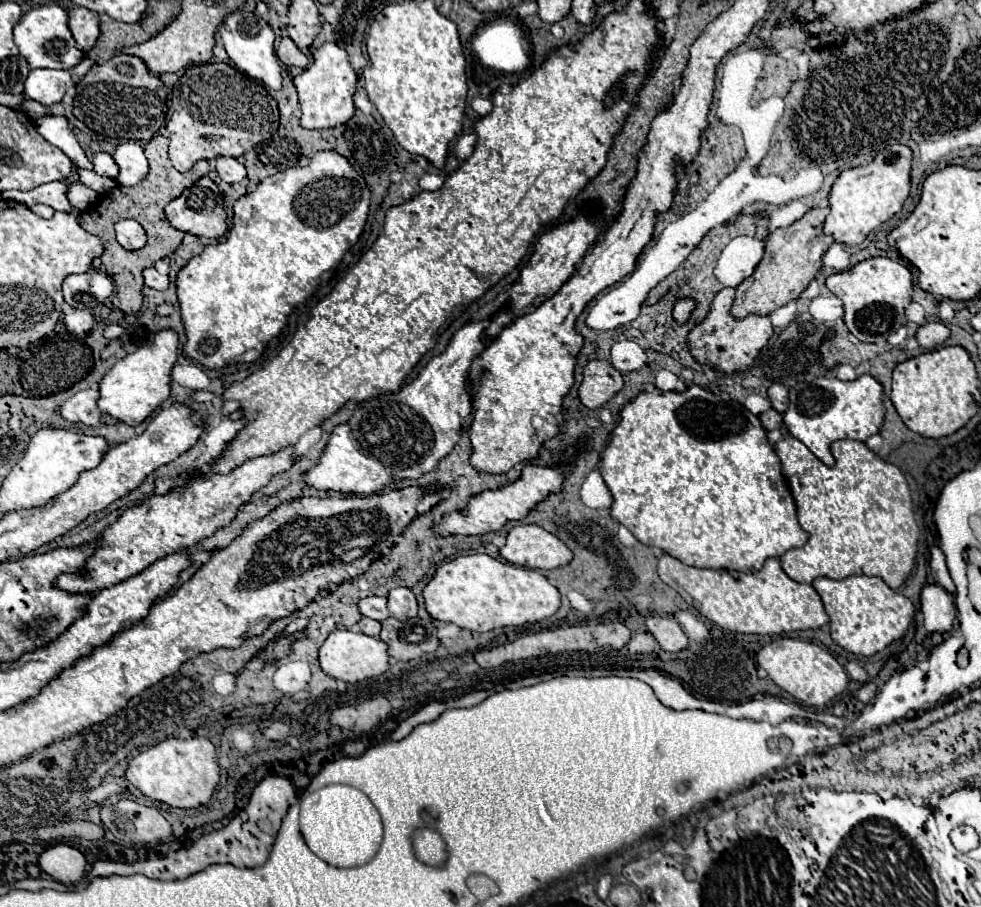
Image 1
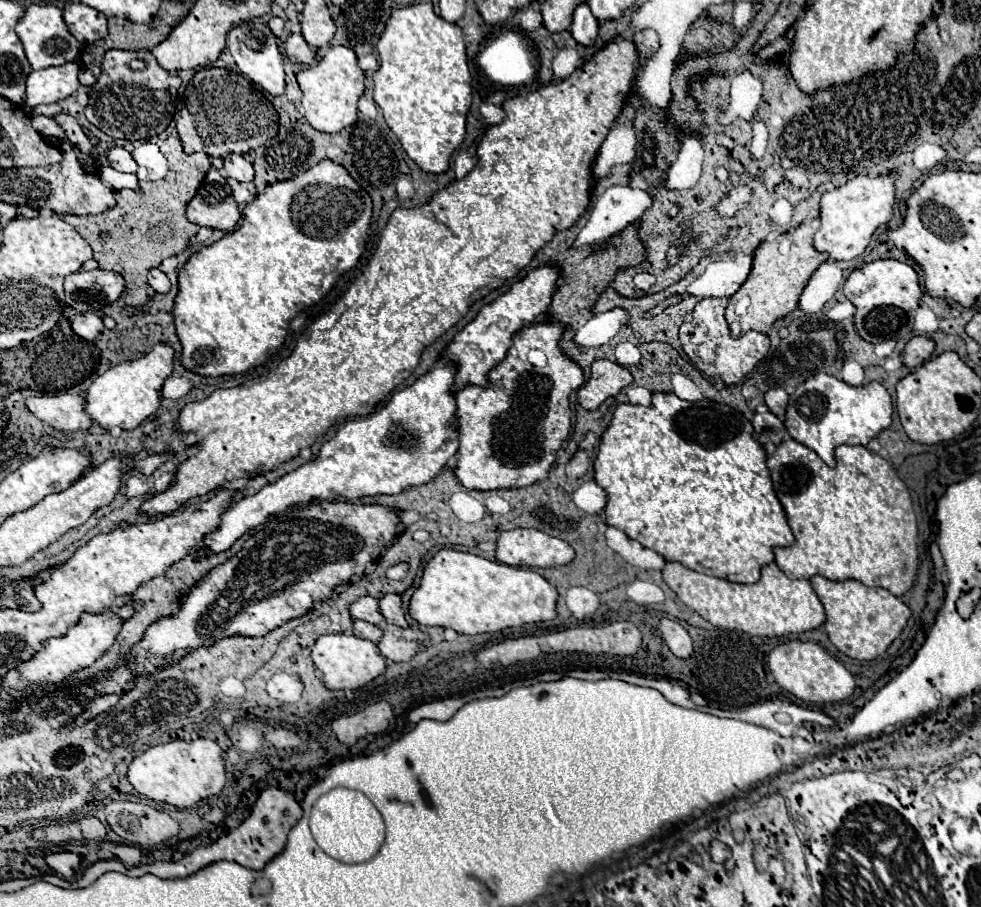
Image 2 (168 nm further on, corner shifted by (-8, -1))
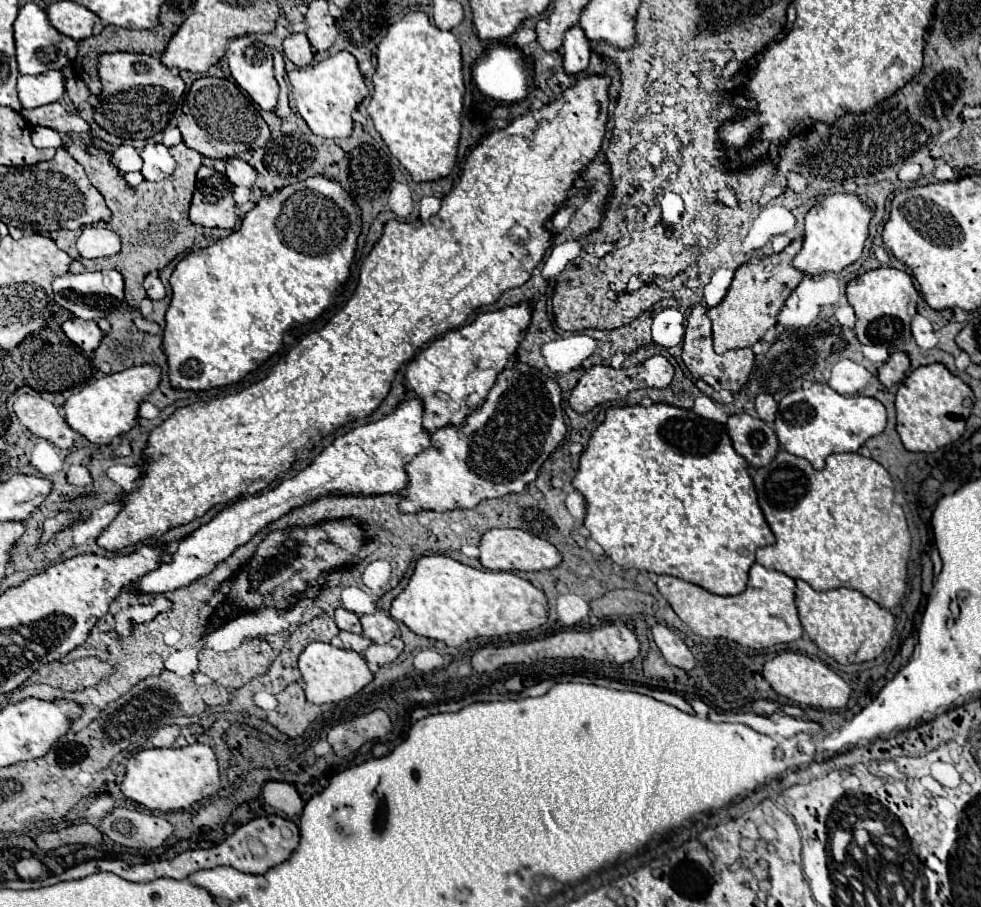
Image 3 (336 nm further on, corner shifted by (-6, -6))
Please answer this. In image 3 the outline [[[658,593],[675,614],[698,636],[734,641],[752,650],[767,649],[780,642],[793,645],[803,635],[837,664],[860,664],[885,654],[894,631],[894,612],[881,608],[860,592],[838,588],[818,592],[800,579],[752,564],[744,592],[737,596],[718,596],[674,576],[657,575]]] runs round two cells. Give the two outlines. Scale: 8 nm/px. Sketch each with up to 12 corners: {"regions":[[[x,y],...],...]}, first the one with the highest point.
{"regions":[[[752,564],[737,596],[654,583],[702,638],[747,650],[804,635],[795,579]],[[795,579],[798,619],[843,665],[887,652],[894,612]]]}

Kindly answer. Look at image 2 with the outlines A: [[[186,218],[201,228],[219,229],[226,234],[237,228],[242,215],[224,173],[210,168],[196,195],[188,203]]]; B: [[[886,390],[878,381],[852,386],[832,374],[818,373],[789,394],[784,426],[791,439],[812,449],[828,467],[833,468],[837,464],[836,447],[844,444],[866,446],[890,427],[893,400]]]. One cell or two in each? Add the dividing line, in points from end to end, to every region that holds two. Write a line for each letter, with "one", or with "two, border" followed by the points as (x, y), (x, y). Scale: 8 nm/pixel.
A: one
B: one

